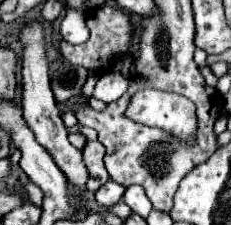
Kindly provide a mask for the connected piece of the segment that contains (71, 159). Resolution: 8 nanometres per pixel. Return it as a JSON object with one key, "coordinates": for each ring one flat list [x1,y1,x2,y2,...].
{"coordinates":[[32,22,30,26,24,26,20,40,24,44,24,68,22,68,22,108,24,108,24,118,26,118,28,126,30,126,30,130,34,132,36,140,52,154,52,158,58,164,58,168,66,174,68,182,72,186,76,186,78,200,82,200,80,198,80,190,86,188,88,172,86,172,86,166,82,162,82,152,68,142,66,126,64,126,64,122,60,118,60,112,58,112,56,102,54,102,54,94,50,90,48,60,46,60,46,50,44,50,42,22]]}

